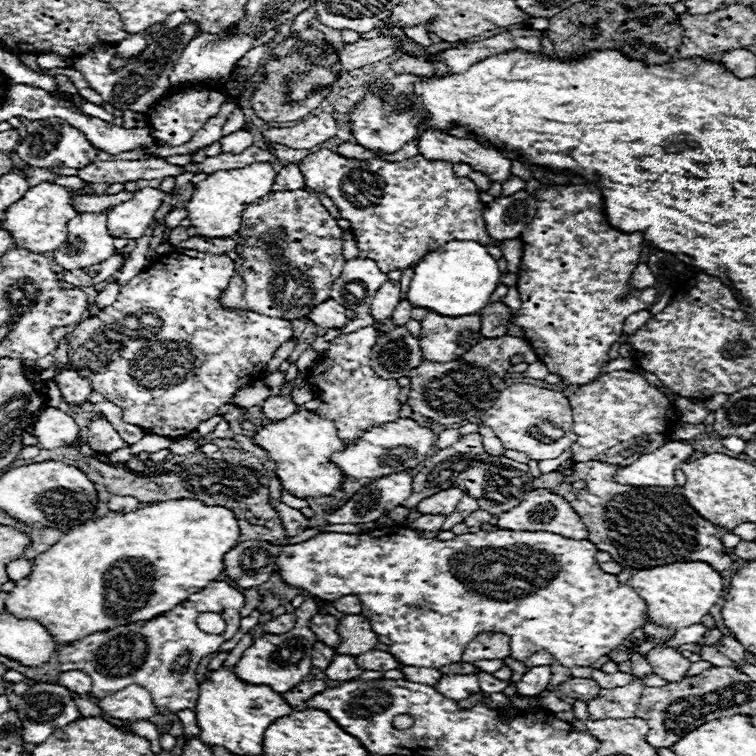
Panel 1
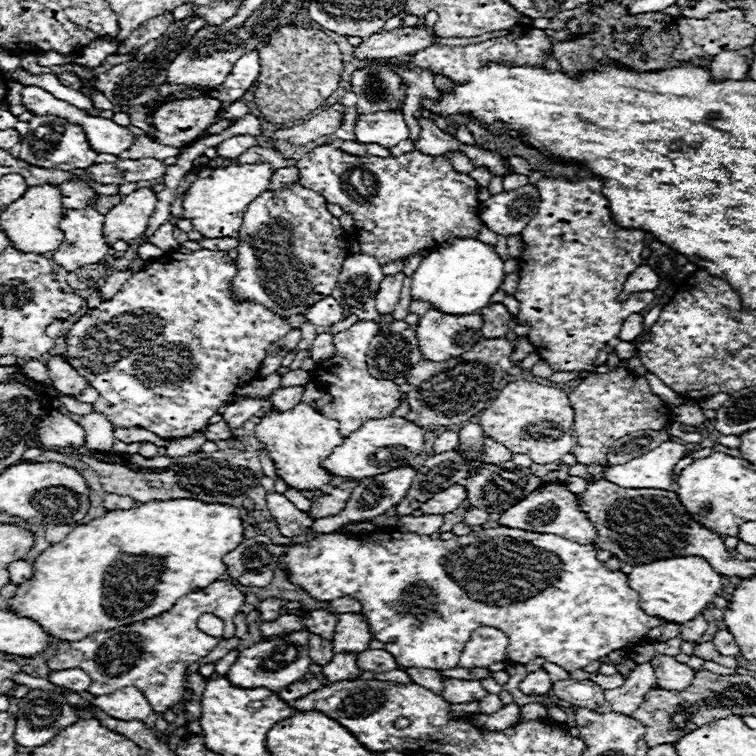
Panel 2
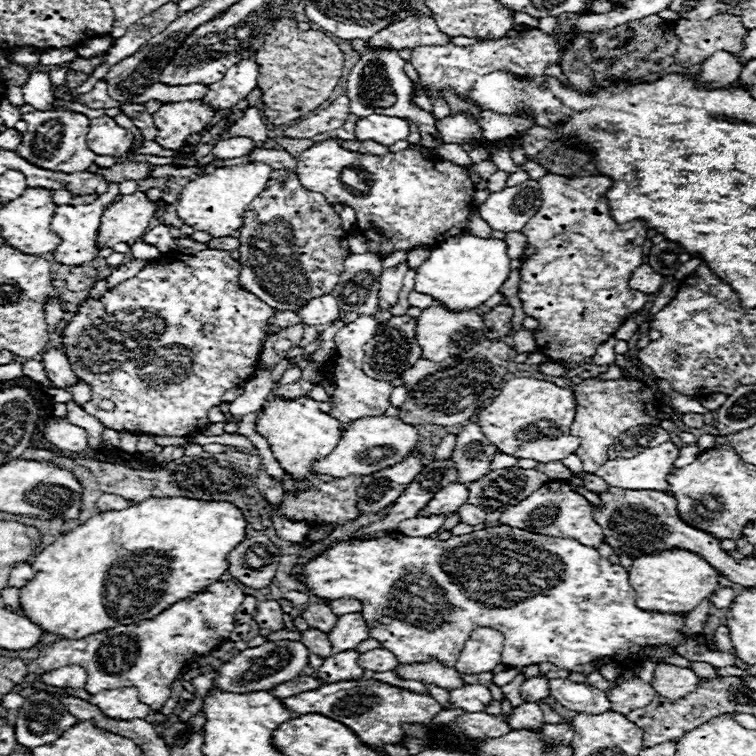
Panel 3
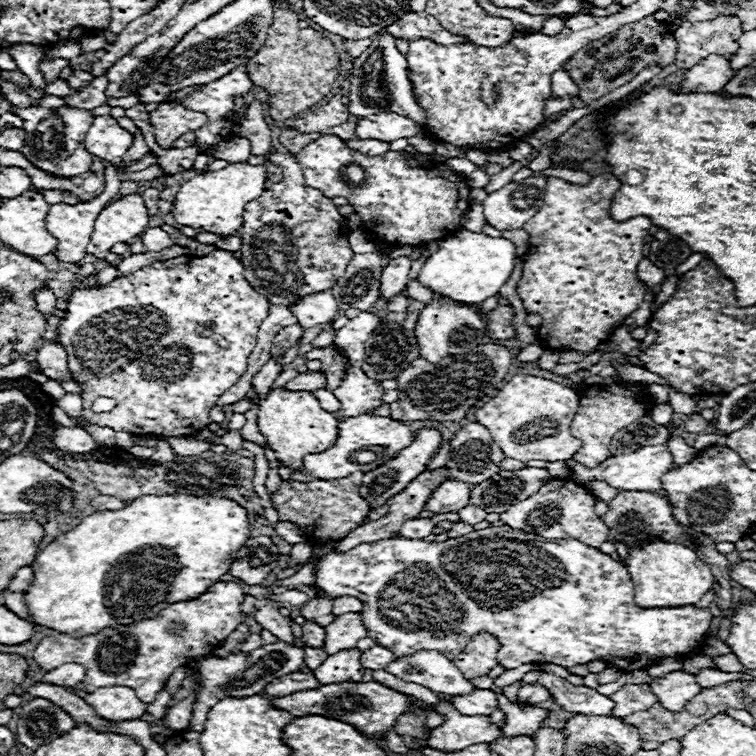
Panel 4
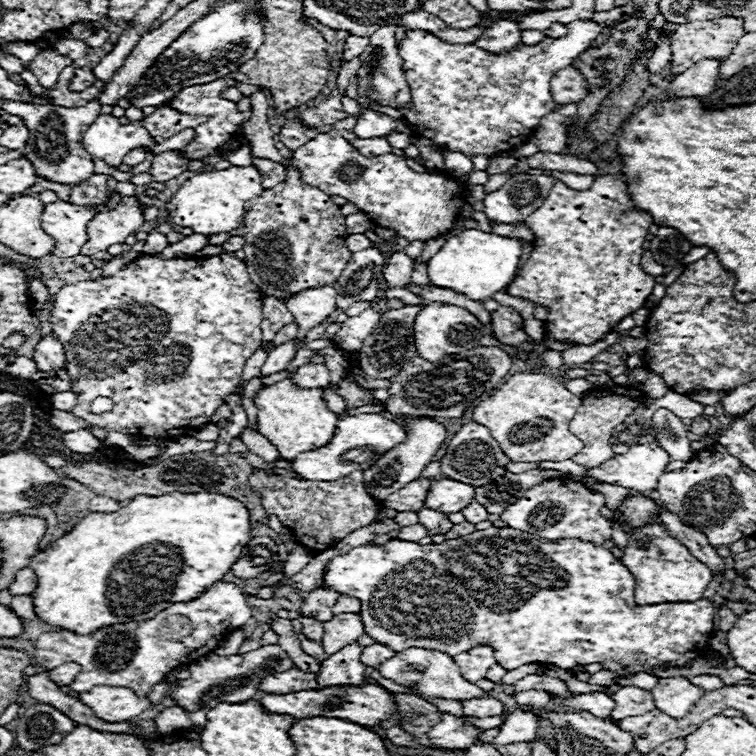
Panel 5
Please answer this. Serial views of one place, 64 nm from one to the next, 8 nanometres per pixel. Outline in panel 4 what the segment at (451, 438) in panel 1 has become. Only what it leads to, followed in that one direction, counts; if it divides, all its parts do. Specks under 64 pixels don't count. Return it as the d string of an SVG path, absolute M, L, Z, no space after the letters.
M444 442L444 444L438 448L436 456L430 460L428 468L438 468L438 466L444 466L444 464L448 462L448 452L450 452L450 442Z

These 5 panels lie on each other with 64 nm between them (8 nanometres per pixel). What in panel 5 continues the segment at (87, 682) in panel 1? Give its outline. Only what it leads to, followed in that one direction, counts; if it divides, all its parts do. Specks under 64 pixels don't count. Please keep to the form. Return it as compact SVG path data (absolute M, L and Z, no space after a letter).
M68 662L68 664L64 664L64 666L52 668L52 670L48 672L48 678L50 678L54 684L58 684L58 686L68 686L68 684L74 682L74 676L78 676L80 670L82 670L82 668L80 668L78 664Z

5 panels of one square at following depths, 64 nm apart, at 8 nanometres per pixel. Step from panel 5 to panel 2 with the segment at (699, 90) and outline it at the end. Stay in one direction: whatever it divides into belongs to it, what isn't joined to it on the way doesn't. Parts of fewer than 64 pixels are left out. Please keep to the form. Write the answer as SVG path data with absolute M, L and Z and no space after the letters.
M720 52L710 62L712 74L718 80L744 80L750 68L750 58L740 52Z

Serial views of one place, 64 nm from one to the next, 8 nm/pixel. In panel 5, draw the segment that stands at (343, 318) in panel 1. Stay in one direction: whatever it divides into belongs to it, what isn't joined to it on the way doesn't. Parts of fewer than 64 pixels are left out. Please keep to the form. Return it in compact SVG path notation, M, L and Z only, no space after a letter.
M324 286L324 288L310 288L304 290L290 300L286 300L286 308L294 316L300 334L304 336L314 326L322 324L338 306L336 306L336 288Z

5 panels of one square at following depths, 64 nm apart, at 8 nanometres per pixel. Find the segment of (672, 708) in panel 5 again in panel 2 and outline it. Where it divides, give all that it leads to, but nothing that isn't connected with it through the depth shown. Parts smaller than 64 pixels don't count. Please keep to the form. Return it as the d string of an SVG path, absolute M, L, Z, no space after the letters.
M668 654L654 656L650 664L654 666L656 682L660 688L684 690L690 684L690 680L694 678L694 672L688 664L682 664L674 656L668 656Z

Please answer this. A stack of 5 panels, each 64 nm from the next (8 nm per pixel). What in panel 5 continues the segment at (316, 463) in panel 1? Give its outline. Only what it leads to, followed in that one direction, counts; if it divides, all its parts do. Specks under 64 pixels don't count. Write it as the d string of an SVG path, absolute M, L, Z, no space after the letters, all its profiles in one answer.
M286 378L278 384L264 386L256 394L254 404L258 408L258 432L266 436L278 448L280 458L288 462L296 460L300 452L322 448L324 444L328 444L328 440L332 440L338 414L326 408L320 388L314 388L314 390L296 388L292 380Z

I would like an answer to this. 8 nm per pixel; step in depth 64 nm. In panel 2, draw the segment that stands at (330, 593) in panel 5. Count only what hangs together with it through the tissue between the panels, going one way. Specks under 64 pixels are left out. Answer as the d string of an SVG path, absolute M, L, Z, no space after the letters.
M310 610L310 614L304 618L304 624L312 634L324 636L326 640L332 640L334 628L336 628L338 618L326 610Z

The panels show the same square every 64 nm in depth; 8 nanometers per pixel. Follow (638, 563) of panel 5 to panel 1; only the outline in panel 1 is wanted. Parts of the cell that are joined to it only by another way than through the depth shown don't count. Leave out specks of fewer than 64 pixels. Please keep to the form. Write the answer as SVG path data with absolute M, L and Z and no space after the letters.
M674 562L650 570L638 570L628 580L628 586L632 586L646 600L652 624L676 630L698 624L702 616L708 614L714 604L718 604L724 592L722 576L704 562Z

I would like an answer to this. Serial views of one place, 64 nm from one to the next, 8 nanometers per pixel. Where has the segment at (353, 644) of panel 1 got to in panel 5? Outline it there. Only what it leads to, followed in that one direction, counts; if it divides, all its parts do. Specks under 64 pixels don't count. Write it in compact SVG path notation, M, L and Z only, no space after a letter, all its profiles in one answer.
M334 616L330 622L324 624L324 638L322 648L324 652L332 654L340 648L354 644L364 634L364 626L360 616Z

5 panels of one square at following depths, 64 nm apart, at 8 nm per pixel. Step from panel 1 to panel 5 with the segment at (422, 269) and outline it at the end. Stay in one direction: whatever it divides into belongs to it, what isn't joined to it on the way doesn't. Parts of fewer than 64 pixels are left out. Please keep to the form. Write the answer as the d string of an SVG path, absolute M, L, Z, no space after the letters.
M464 230L458 236L450 236L446 240L446 244L438 250L438 254L434 254L428 260L428 280L430 280L432 286L448 288L456 294L468 296L470 300L480 300L482 302L482 300L492 298L492 294L502 292L508 286L508 282L514 278L514 272L516 272L516 266L518 266L518 260L520 260L520 252L522 252L522 246L514 238L504 238L504 236L488 234L488 232L482 232L482 230Z

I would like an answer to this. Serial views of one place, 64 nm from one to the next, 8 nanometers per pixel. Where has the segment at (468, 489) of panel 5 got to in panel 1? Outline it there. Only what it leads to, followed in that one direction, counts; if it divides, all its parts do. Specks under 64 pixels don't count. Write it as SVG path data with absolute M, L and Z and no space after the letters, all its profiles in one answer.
M448 488L448 490L442 490L442 492L434 494L434 496L424 498L416 506L416 510L418 512L440 512L440 514L448 516L448 514L452 514L456 510L462 496L464 496L464 492L460 488Z

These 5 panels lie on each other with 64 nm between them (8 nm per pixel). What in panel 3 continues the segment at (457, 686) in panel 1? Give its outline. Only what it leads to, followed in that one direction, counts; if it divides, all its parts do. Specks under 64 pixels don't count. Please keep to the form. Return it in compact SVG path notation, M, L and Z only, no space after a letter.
M464 684L450 692L450 704L464 708L468 712L482 712L490 700L492 694L482 684Z

